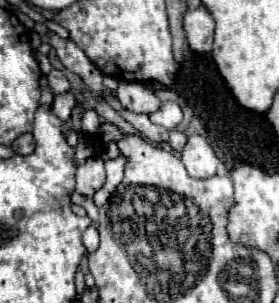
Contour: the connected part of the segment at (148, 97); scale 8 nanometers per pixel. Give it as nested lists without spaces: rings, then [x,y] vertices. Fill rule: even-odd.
[[[119,82],[115,96],[123,104],[123,108],[127,108],[131,112],[151,114],[151,112],[159,110],[159,106],[163,104],[163,100],[141,82]]]

